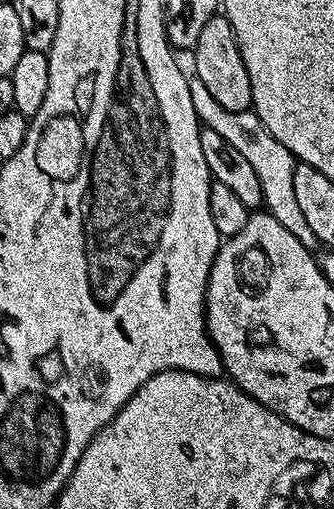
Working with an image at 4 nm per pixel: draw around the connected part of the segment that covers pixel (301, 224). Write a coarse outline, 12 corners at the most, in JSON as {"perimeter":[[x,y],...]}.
{"perimeter":[[196,77],[200,124],[225,137],[261,181],[263,207],[317,243],[293,190],[295,155],[254,110],[230,112]]}

